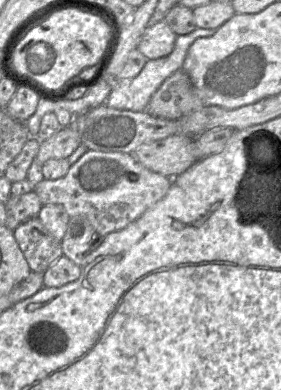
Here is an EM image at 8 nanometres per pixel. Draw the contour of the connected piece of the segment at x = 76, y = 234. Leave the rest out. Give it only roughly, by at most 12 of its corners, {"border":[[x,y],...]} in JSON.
{"border":[[82,216],[69,217],[63,255],[80,265],[102,243]]}

